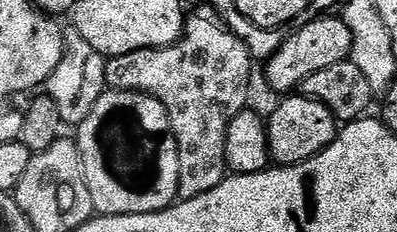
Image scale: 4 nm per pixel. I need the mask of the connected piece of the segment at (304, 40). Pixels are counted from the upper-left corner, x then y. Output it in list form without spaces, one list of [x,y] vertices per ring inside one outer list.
[[[316,16],[318,18],[314,19],[313,22],[308,22],[305,24],[301,30],[296,30],[292,35],[285,37],[280,47],[272,54],[271,58],[267,59],[266,66],[268,66],[268,82],[273,86],[276,90],[288,90],[284,92],[292,92],[295,88],[303,87],[304,81],[306,80],[306,76],[314,76],[314,72],[322,72],[322,68],[330,68],[330,64],[338,64],[339,62],[349,61],[351,52],[352,52],[352,33],[350,32],[350,28],[344,22],[343,17],[336,16],[336,18],[328,18],[332,16]]]

